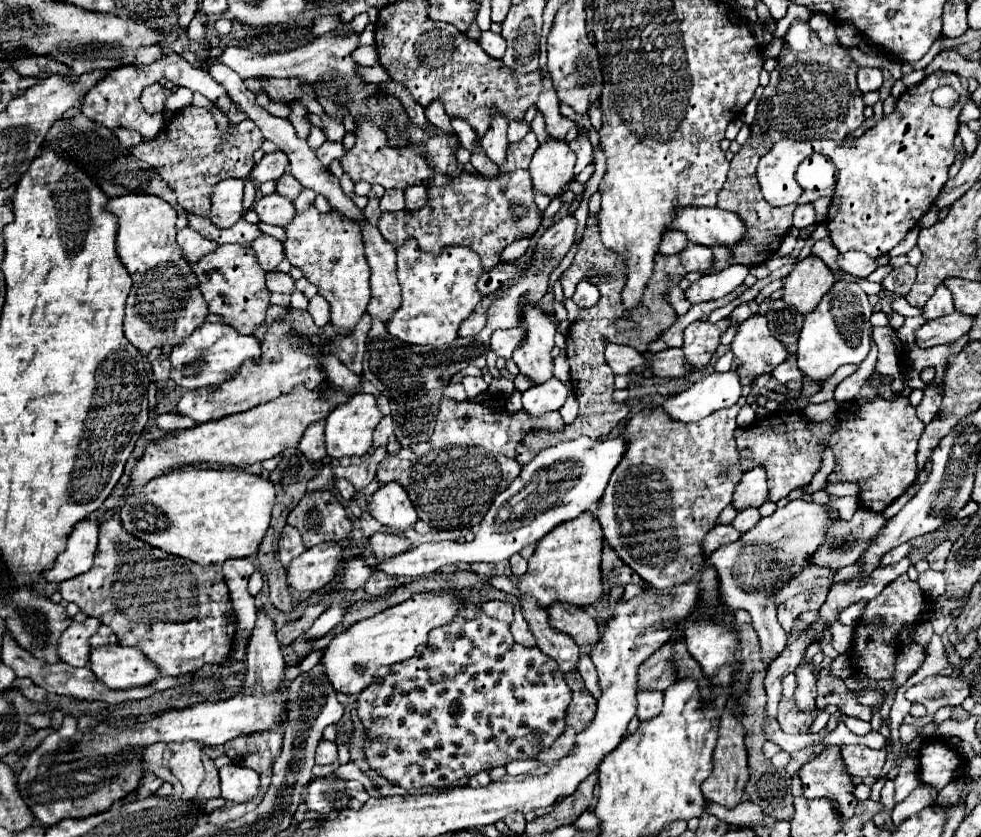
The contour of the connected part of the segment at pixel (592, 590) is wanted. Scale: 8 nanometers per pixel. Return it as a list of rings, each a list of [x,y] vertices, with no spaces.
[[[583,513],[571,523],[561,523],[551,531],[551,535],[545,535],[537,547],[535,553],[529,557],[529,571],[525,575],[497,575],[489,579],[489,583],[495,589],[501,589],[505,593],[517,595],[519,599],[535,599],[539,607],[547,609],[551,603],[571,603],[577,607],[593,605],[601,593],[601,571],[599,571],[599,551],[603,543],[603,531],[595,515]]]

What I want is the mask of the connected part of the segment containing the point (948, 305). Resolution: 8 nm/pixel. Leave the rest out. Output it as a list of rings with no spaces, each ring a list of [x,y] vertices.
[[[941,283],[941,285],[935,289],[933,297],[925,303],[923,315],[925,315],[927,319],[937,319],[937,317],[949,315],[949,313],[953,313],[953,311],[955,311],[955,309],[953,309],[953,295],[951,295],[951,291],[947,289],[947,285]]]

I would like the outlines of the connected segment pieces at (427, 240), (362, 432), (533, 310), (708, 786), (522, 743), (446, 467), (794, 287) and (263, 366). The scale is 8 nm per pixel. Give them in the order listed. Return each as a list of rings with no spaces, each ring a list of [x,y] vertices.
[[[533,131],[527,133],[527,137],[519,143],[513,143],[507,147],[507,167],[501,167],[503,177],[499,179],[487,179],[487,177],[473,177],[467,171],[463,171],[461,175],[457,175],[451,183],[443,185],[443,187],[427,187],[429,191],[429,203],[419,209],[419,211],[395,211],[395,213],[381,213],[379,217],[379,231],[383,233],[383,237],[389,243],[401,243],[403,239],[417,239],[419,249],[423,251],[441,251],[447,245],[465,245],[473,251],[479,253],[483,267],[489,271],[499,263],[501,251],[513,243],[519,237],[531,237],[537,227],[541,225],[541,211],[537,209],[537,205],[533,203],[533,181],[531,181],[531,173],[529,173],[529,163],[533,153],[537,151],[539,143],[533,135]]]
[[[357,393],[349,401],[337,405],[327,417],[327,427],[325,427],[327,455],[331,455],[335,459],[351,457],[351,455],[365,455],[371,447],[373,431],[381,419],[383,419],[383,415],[377,407],[377,399],[367,393]]]
[[[525,295],[519,301],[519,315],[525,337],[521,345],[513,351],[513,361],[523,375],[539,385],[553,377],[551,349],[555,345],[555,323],[551,321],[549,313],[539,309],[539,305],[531,303]]]
[[[725,709],[723,715],[721,715],[721,721],[719,721],[717,747],[713,751],[713,773],[701,785],[703,795],[707,799],[711,799],[713,803],[721,803],[721,805],[727,805],[727,807],[735,807],[741,801],[741,797],[743,797],[743,789],[745,789],[745,783],[749,779],[745,735],[747,733],[745,733],[743,723],[731,713],[731,709]]]
[[[477,609],[477,611],[479,613],[473,619],[461,619],[459,617],[449,625],[443,625],[439,629],[431,629],[429,641],[423,647],[417,647],[417,651],[411,659],[381,667],[375,673],[373,683],[357,699],[357,713],[359,713],[359,719],[361,719],[365,733],[367,733],[365,755],[367,755],[369,767],[375,769],[377,775],[385,777],[387,781],[391,781],[403,789],[451,787],[461,777],[471,777],[479,771],[489,771],[493,767],[507,765],[513,759],[533,759],[541,751],[547,751],[555,743],[555,739],[565,731],[565,709],[571,701],[571,689],[565,681],[565,675],[559,671],[557,663],[551,657],[543,655],[543,651],[539,651],[539,647],[529,649],[529,647],[515,643],[511,637],[511,631],[509,631],[509,623],[491,619],[481,609]]]
[[[445,399],[439,407],[437,415],[437,425],[427,443],[417,443],[411,447],[401,447],[397,441],[387,445],[387,457],[379,463],[377,467],[377,479],[381,483],[397,481],[407,489],[419,519],[429,523],[431,527],[441,527],[441,529],[463,529],[463,527],[473,527],[479,525],[483,515],[487,513],[487,507],[491,507],[495,495],[519,475],[521,465],[515,459],[515,447],[517,443],[531,431],[561,431],[565,427],[559,411],[545,413],[543,417],[531,417],[527,411],[517,411],[517,413],[507,413],[505,409],[491,409],[485,403],[471,403],[471,401],[453,401]]]
[[[805,257],[785,277],[783,301],[793,305],[801,315],[811,313],[819,299],[833,287],[835,275],[819,257]]]
[[[273,323],[263,343],[263,359],[259,363],[243,363],[243,371],[235,375],[235,379],[229,379],[227,383],[221,383],[219,387],[203,387],[203,391],[187,391],[177,405],[179,415],[187,415],[197,423],[205,423],[211,419],[221,419],[233,413],[247,411],[251,407],[257,407],[261,403],[273,401],[279,395],[291,393],[297,385],[303,385],[307,389],[315,389],[321,381],[325,381],[323,371],[319,369],[319,363],[309,355],[297,349],[295,345],[289,345],[283,341],[285,335],[295,335],[291,329],[291,323]]]

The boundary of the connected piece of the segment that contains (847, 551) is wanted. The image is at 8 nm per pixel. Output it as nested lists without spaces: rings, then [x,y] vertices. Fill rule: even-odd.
[[[859,507],[851,521],[833,523],[827,543],[811,557],[813,563],[839,569],[855,563],[873,543],[873,537],[887,525],[887,517],[867,507]]]

